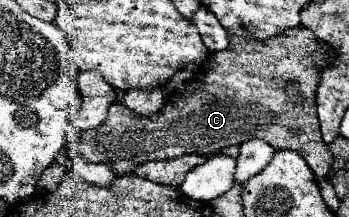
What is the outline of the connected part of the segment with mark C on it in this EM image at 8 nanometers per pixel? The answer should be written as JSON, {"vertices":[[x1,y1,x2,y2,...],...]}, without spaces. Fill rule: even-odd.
{"vertices":[[305,27,285,31,267,41,233,35,229,49,217,51,201,65,199,83,189,83,183,95,173,93,159,113,141,117,115,103,107,121,97,129,85,131,83,139,73,143,71,149,91,163,129,159,141,165,157,159,175,159,185,153,209,157,221,153,223,147,263,139,275,149,297,151,315,177,323,179,333,165,327,143,321,139,315,105,317,75,323,69,325,53,327,45]]}

